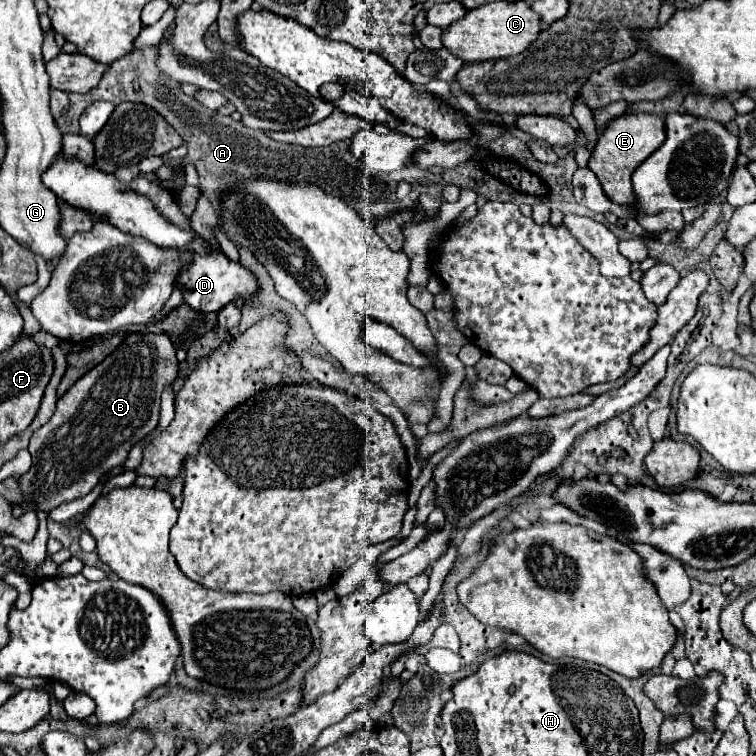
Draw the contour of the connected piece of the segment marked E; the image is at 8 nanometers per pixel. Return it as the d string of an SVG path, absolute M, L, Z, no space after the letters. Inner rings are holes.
M625 113L607 123L605 131L601 133L593 155L589 159L589 169L597 175L605 195L617 203L633 207L633 185L631 175L661 143L665 141L665 121L661 115L649 113Z

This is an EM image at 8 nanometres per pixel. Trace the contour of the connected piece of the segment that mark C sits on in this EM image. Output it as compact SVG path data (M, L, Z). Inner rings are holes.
M493 1L471 9L463 19L443 31L443 45L465 63L481 63L487 59L513 57L541 33L541 17L525 1Z

